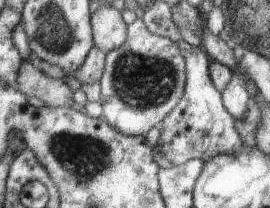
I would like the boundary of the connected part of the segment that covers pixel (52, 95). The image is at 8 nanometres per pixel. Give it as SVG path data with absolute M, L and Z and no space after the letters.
M24 61L17 73L17 87L28 97L38 97L51 108L72 108L73 90L64 79L53 78Z

